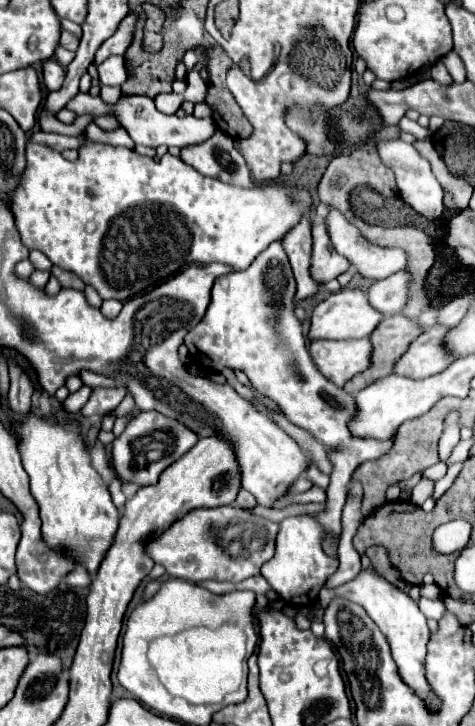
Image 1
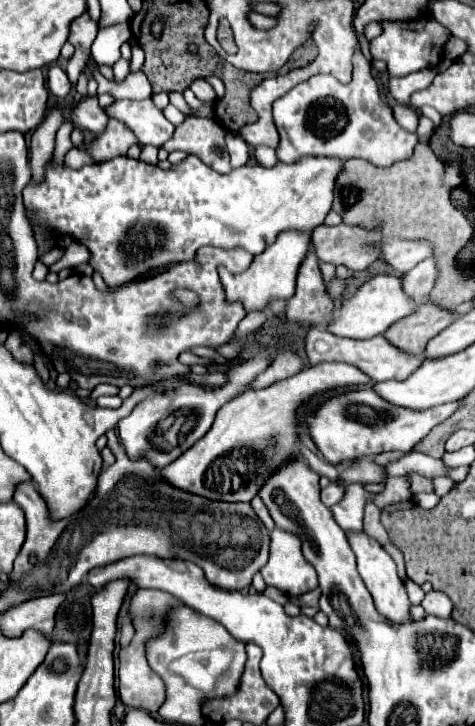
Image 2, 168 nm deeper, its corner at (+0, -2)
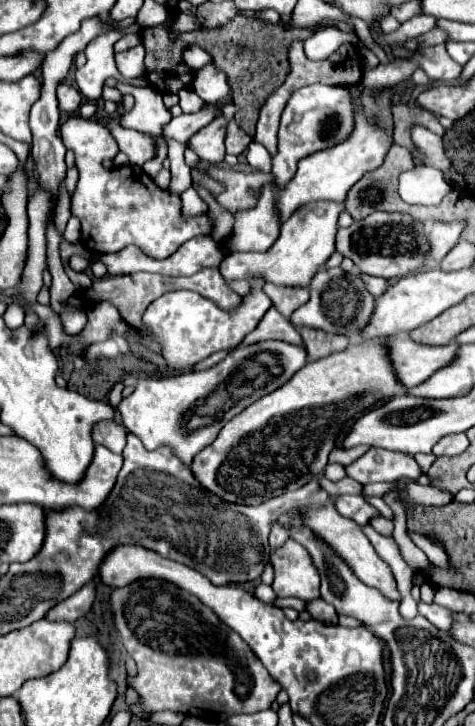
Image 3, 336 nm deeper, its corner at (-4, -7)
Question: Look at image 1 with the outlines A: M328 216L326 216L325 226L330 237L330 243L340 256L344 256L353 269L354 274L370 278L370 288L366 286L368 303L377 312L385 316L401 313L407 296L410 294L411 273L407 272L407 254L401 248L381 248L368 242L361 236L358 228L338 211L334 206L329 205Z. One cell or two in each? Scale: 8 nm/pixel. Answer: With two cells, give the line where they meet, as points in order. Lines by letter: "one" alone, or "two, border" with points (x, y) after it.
A: two, border (404, 269), (387, 275), (370, 282)

